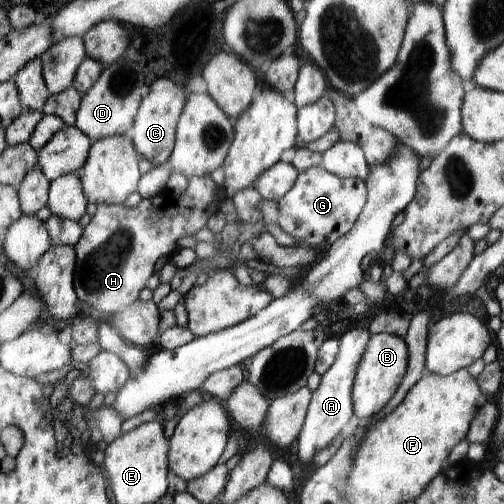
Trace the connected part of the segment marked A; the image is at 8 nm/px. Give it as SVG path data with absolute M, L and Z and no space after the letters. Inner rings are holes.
M352 328L338 340L338 356L335 363L321 376L319 385L312 392L301 431L297 436L298 460L300 460L298 464L300 466L312 464L312 458L316 452L328 446L330 442L336 443L344 438L341 434L342 429L346 428L348 420L355 413L354 397L352 396L355 376L370 340L371 334L367 328Z

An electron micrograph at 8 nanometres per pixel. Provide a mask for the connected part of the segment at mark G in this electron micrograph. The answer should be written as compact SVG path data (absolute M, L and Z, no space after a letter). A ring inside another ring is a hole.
M312 167L299 172L295 186L277 202L280 208L277 224L286 234L301 239L305 246L328 248L328 244L338 242L355 226L366 206L367 185L359 178L344 179L322 167Z

